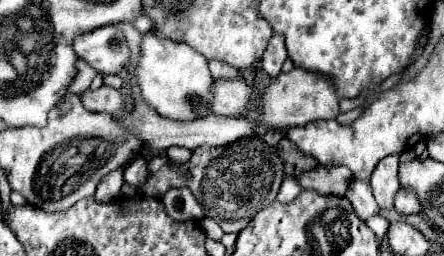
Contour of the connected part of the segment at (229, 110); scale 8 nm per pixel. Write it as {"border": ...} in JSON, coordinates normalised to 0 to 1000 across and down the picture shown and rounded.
{"border":[[[489,305],[475,336],[475,430],[493,453],[552,453],[565,430],[570,352],[534,305]]]}

